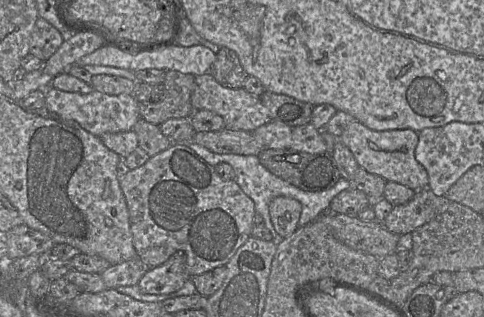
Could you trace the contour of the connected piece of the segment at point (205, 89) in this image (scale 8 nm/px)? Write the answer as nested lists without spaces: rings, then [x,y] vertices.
[[[210,72],[195,77],[195,88],[191,96],[191,104],[194,111],[210,110],[222,116],[225,121],[224,129],[253,132],[258,127],[272,121],[270,111],[263,105],[260,97],[252,95],[243,87],[225,87]]]

